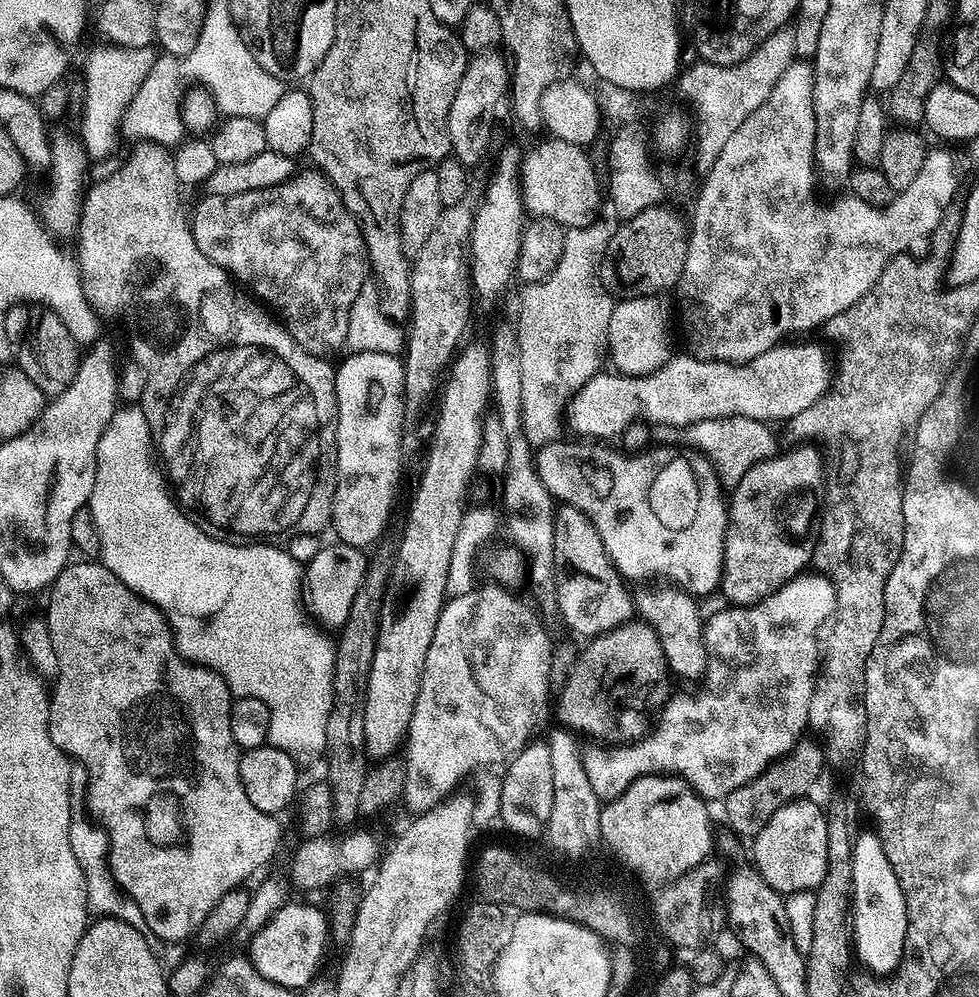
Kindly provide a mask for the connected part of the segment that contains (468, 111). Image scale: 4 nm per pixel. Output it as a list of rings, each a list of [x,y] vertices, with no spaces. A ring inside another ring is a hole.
[[[495,52],[469,59],[466,74],[462,74],[462,82],[454,94],[454,102],[450,102],[448,133],[451,155],[465,166],[473,166],[487,154],[492,144],[492,131],[496,128],[496,107],[503,100],[505,103],[510,92],[510,68],[505,57],[501,56]]]

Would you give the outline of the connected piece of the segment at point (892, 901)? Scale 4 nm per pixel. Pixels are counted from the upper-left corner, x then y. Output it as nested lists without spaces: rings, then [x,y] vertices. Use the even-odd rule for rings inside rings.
[[[868,830],[861,836],[859,833],[853,839],[852,866],[850,944],[855,959],[860,959],[876,975],[873,977],[884,978],[899,968],[900,959],[904,956],[904,939],[908,929],[906,898],[875,831]]]

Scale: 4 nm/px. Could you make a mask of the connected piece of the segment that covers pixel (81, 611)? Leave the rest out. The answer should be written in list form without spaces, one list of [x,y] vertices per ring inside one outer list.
[[[70,562],[50,585],[48,612],[46,619],[50,626],[50,642],[54,642],[54,654],[58,654],[58,670],[50,688],[48,709],[48,729],[54,746],[58,746],[75,763],[86,766],[88,771],[88,802],[91,811],[108,831],[108,869],[121,892],[125,892],[136,903],[138,910],[146,918],[153,934],[162,941],[178,944],[187,941],[187,936],[195,937],[206,918],[218,906],[222,894],[241,887],[247,876],[264,868],[276,856],[280,848],[280,824],[271,812],[258,810],[246,798],[240,777],[240,757],[242,750],[230,734],[230,710],[234,699],[226,682],[214,670],[193,664],[176,649],[172,637],[172,627],[148,600],[143,600],[130,586],[123,584],[110,569],[100,562]]]

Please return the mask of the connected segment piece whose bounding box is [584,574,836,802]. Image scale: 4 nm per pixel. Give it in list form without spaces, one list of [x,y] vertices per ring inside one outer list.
[[[801,574],[796,576],[790,582],[786,582],[777,592],[772,592],[764,600],[759,600],[756,604],[747,606],[724,606],[721,612],[716,612],[712,617],[707,617],[704,626],[704,645],[706,646],[706,654],[708,655],[708,669],[704,671],[704,679],[700,694],[696,697],[692,696],[676,696],[665,703],[662,711],[659,713],[660,721],[655,721],[654,727],[649,731],[648,735],[642,740],[635,741],[626,747],[617,750],[608,750],[604,752],[596,752],[585,755],[584,765],[586,766],[586,778],[590,778],[590,786],[594,786],[594,794],[602,802],[607,802],[618,798],[627,788],[638,778],[643,776],[655,776],[657,774],[671,774],[680,776],[683,780],[696,791],[697,796],[702,797],[706,802],[723,801],[724,797],[729,796],[734,790],[738,790],[738,786],[746,786],[746,782],[750,782],[754,778],[758,778],[758,774],[765,772],[775,760],[779,760],[781,756],[787,756],[790,749],[796,745],[796,741],[805,735],[806,729],[809,727],[808,715],[810,714],[810,698],[816,689],[817,672],[822,664],[822,644],[816,635],[829,623],[830,617],[836,610],[836,588],[828,577],[823,574]]]

